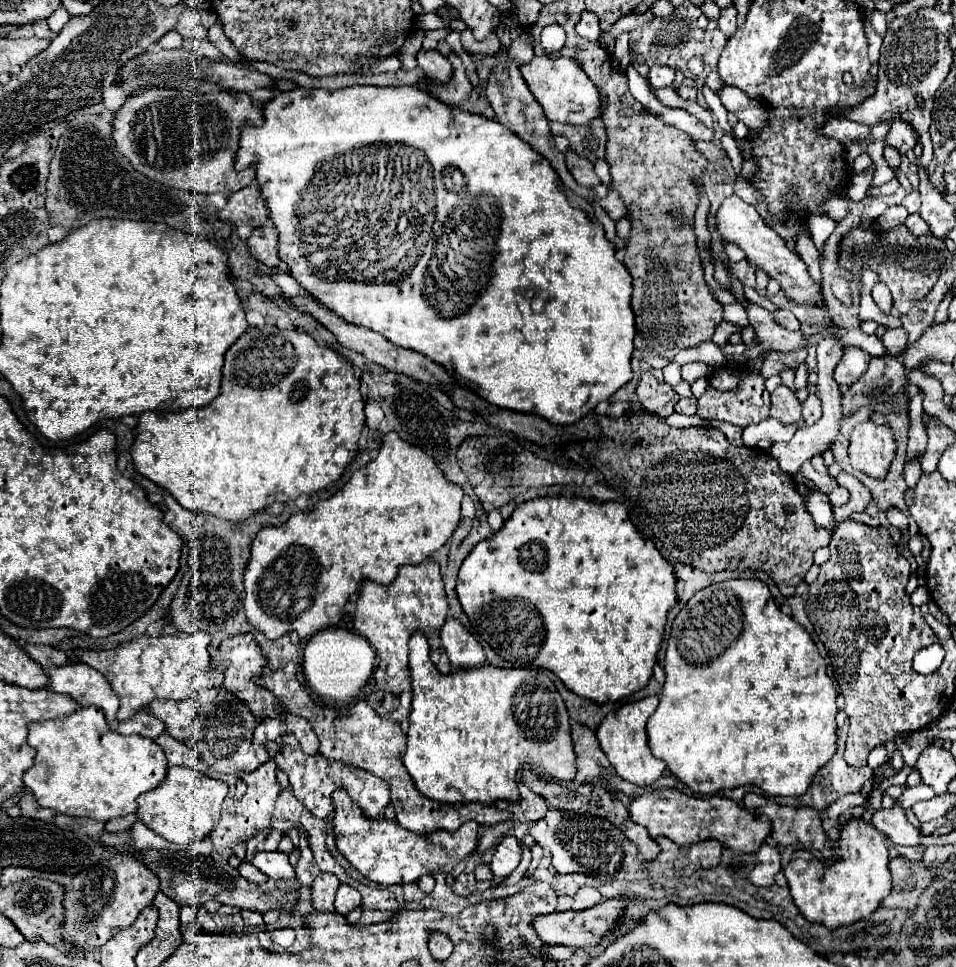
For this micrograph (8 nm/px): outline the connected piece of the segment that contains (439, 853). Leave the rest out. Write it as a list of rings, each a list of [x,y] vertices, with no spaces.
[[[336,790],[332,794],[334,818],[332,832],[336,836],[338,852],[370,882],[376,884],[410,884],[420,876],[446,874],[460,860],[464,860],[478,846],[478,824],[466,822],[456,832],[434,832],[432,836],[416,836],[406,828],[400,828],[396,822],[368,820],[362,816],[360,808],[352,804],[346,792]]]

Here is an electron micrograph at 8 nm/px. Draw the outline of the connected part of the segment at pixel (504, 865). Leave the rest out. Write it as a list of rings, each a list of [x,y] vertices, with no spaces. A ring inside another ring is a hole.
[[[506,836],[506,838],[502,838],[502,842],[498,844],[498,848],[494,852],[490,870],[498,878],[508,878],[512,874],[512,870],[518,866],[520,858],[522,858],[520,842],[514,836]]]

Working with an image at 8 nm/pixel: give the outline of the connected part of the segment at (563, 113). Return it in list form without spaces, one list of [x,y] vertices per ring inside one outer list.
[[[534,56],[530,62],[520,66],[522,78],[526,80],[530,92],[544,108],[548,120],[560,124],[588,124],[600,118],[600,92],[588,80],[584,70],[572,58],[548,58],[548,56]]]

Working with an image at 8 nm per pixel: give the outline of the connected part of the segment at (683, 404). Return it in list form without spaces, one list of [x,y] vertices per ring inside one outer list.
[[[690,396],[690,398],[680,398],[674,406],[674,410],[678,414],[696,414],[696,398]]]

